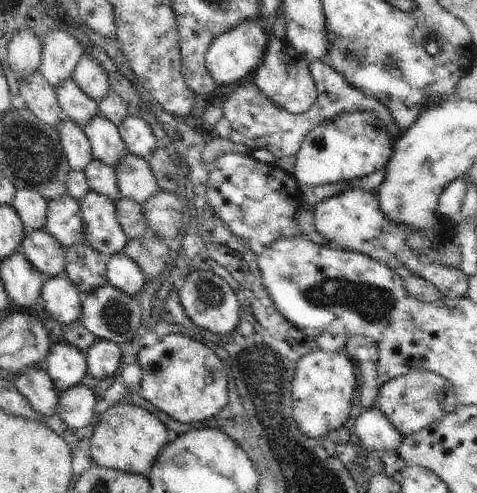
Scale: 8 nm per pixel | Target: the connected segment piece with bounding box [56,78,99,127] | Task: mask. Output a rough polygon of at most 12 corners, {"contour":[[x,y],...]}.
{"contour":[[73,78],[56,96],[64,115],[80,127],[99,112],[99,103]]}

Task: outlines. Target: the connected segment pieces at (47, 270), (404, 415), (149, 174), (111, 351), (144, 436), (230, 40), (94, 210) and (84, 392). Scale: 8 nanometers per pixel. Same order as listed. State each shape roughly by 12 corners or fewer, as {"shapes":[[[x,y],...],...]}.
{"shapes":[[[48,231],[25,233],[19,247],[36,270],[65,272],[66,251]],[[413,370],[375,401],[406,438],[450,414],[453,384]],[[147,158],[114,168],[119,191],[142,205],[160,189]],[[97,339],[85,354],[96,380],[124,365],[120,345]],[[126,401],[100,416],[94,463],[145,475],[168,444],[164,423]],[[244,20],[218,36],[205,56],[215,88],[262,64],[270,38]],[[96,190],[79,200],[85,243],[110,257],[129,240],[117,201]],[[80,383],[59,394],[56,413],[69,429],[94,418],[98,397]]]}

